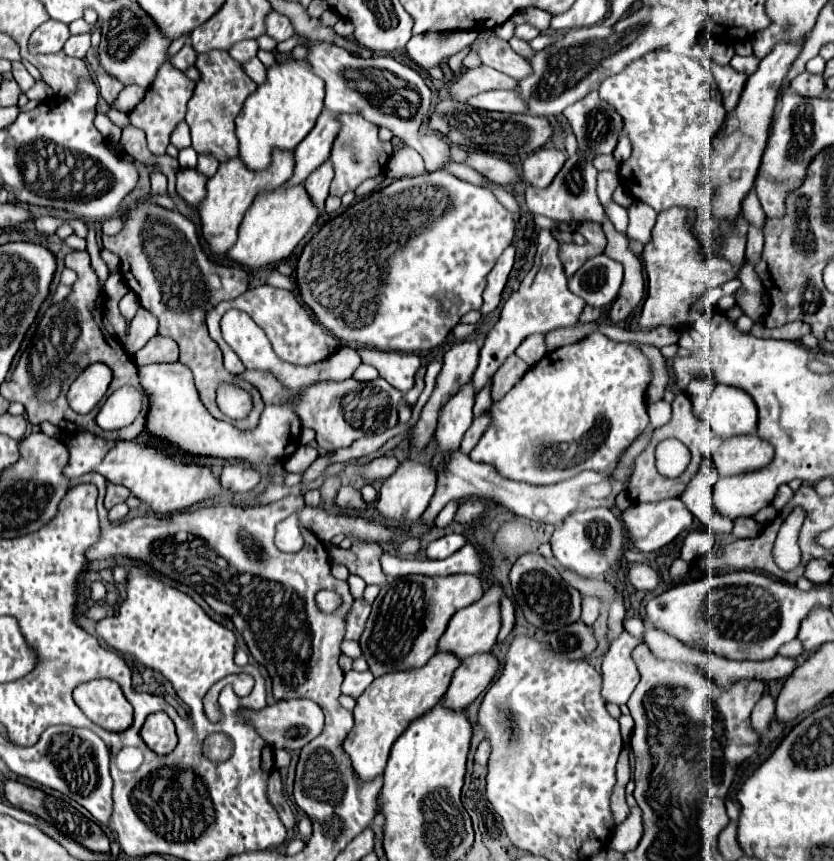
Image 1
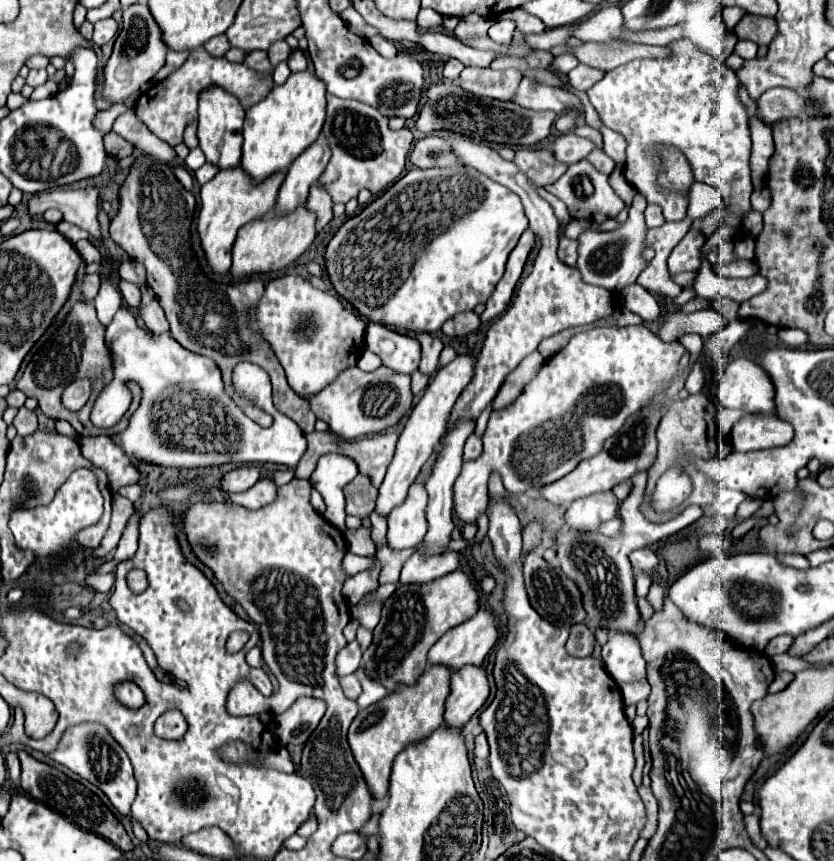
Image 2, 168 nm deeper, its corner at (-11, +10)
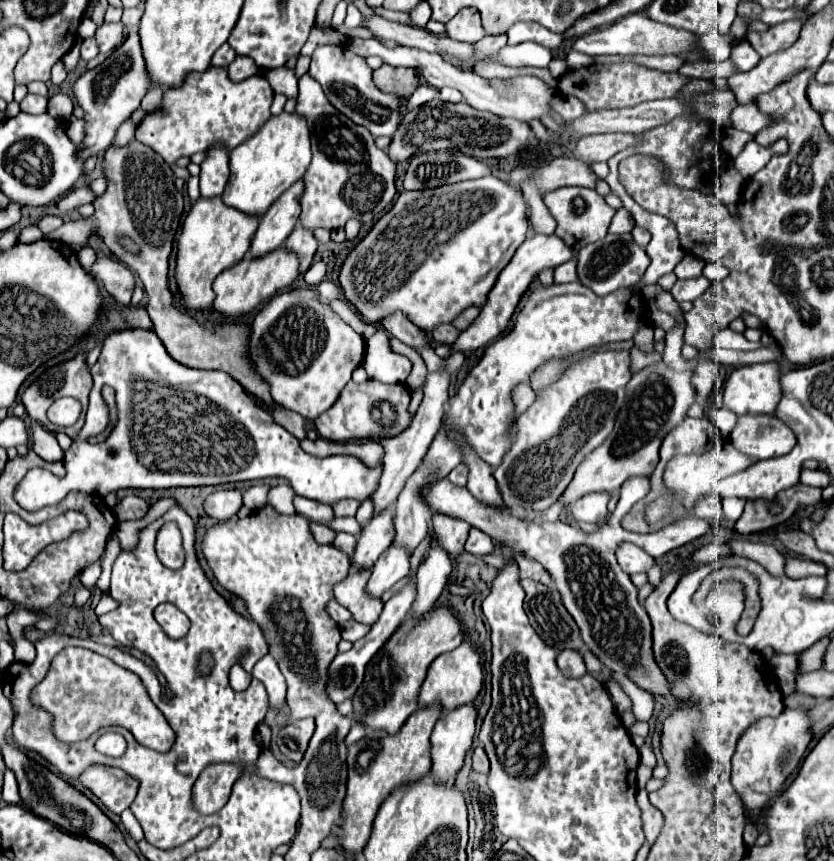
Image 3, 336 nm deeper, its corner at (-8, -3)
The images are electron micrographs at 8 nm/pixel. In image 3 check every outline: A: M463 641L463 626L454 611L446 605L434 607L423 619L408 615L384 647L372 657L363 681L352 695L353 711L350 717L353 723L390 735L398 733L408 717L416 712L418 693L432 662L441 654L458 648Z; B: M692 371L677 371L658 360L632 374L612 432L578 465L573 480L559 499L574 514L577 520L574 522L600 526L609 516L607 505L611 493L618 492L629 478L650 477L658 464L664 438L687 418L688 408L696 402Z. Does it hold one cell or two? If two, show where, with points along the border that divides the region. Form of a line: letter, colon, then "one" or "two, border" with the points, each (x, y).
A: one
B: two, border (610, 493), (586, 493), (566, 508)

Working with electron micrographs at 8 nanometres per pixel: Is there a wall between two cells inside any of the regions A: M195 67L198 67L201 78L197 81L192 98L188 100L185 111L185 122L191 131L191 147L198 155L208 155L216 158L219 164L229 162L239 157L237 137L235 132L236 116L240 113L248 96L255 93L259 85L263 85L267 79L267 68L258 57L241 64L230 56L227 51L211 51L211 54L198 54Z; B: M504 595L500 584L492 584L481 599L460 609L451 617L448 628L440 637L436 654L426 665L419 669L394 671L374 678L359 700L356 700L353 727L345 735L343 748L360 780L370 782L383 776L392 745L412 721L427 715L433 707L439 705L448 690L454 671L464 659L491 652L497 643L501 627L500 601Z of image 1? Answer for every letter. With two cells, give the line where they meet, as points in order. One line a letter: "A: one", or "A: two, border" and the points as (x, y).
A: two, border (243, 64), (242, 68), (258, 85)
B: two, border (437, 652), (450, 652), (460, 662)

